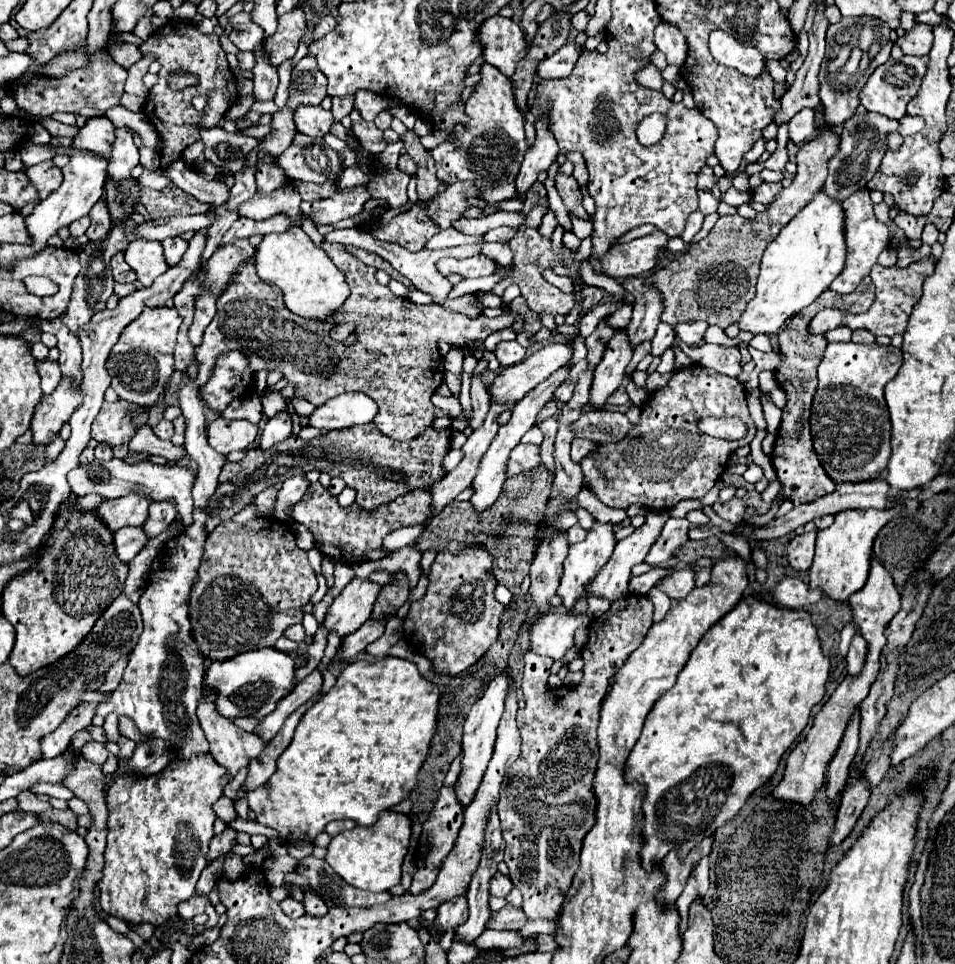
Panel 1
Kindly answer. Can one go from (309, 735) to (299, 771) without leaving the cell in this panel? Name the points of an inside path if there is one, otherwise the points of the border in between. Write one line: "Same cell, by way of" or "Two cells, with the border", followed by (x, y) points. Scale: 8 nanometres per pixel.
Same cell, by way of (294, 749)

